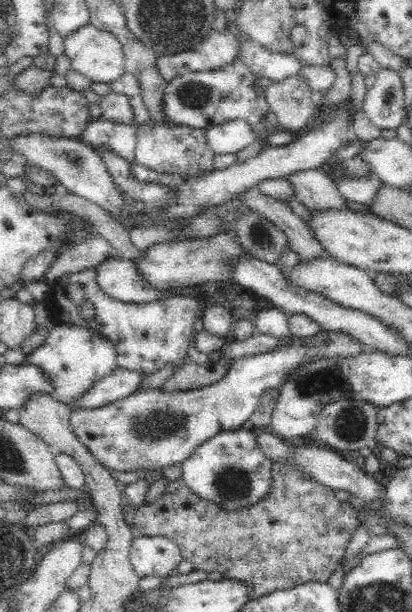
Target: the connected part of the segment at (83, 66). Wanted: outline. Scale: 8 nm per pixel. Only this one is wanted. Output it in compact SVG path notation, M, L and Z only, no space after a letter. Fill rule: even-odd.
M90 22L64 37L63 53L70 59L72 69L93 82L111 83L125 73L125 56L118 38Z

